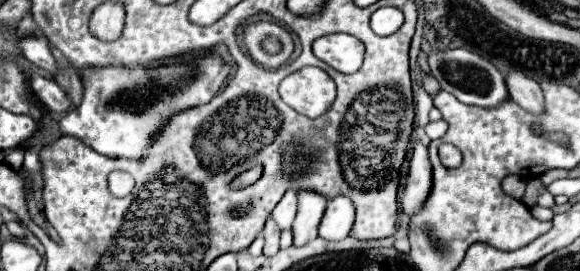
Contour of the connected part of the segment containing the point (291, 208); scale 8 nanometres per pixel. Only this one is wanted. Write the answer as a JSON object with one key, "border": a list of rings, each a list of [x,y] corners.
{"border":[[[287,190],[285,196],[281,198],[281,202],[275,206],[271,216],[281,226],[281,230],[287,230],[287,228],[291,228],[295,214],[297,214],[297,192]]]}

